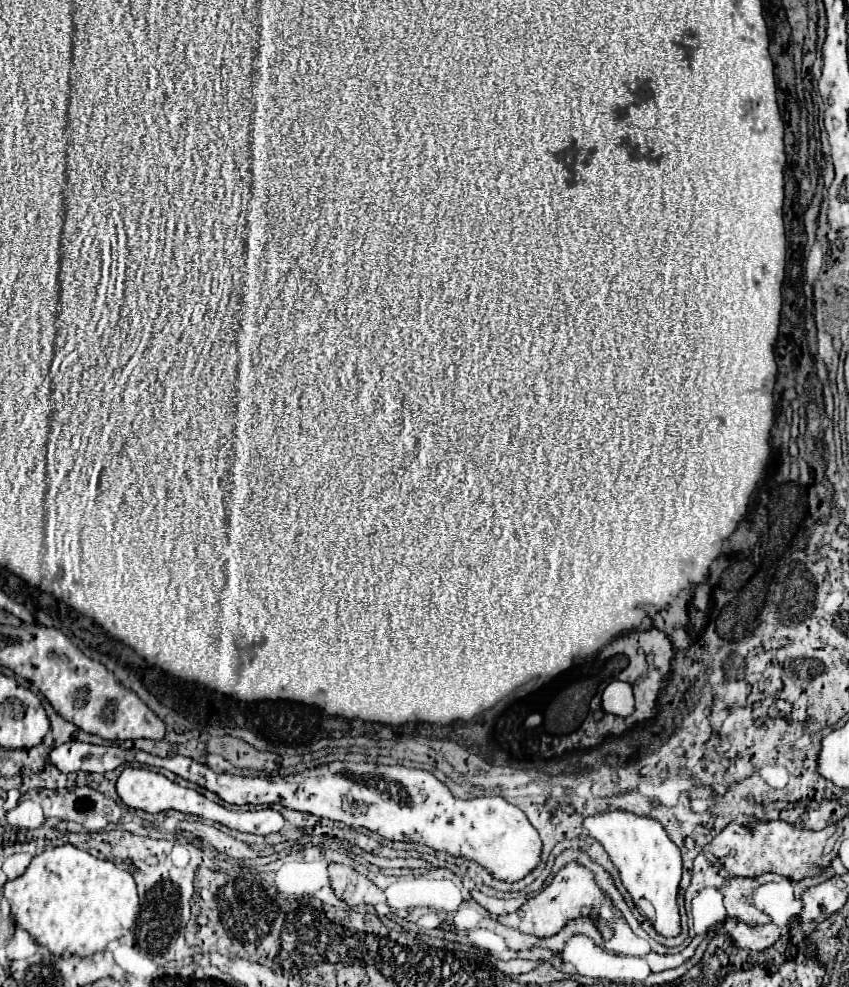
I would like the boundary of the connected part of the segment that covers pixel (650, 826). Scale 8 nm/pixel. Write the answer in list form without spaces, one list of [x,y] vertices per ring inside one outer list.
[[[611,810],[583,820],[583,828],[601,842],[611,862],[617,866],[625,888],[629,890],[637,910],[649,918],[653,928],[663,936],[679,934],[677,890],[681,882],[681,854],[669,840],[665,828],[649,816],[637,816],[627,810]]]

